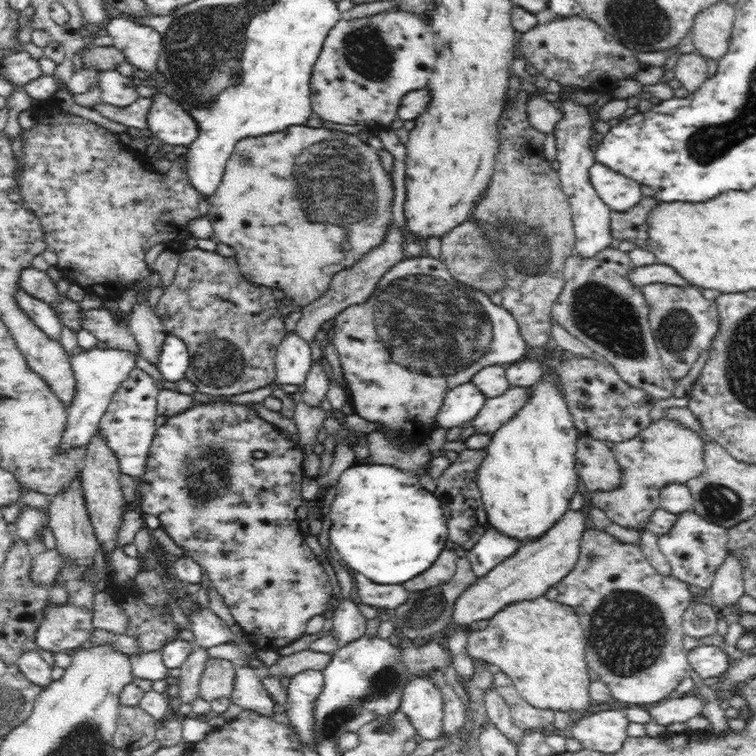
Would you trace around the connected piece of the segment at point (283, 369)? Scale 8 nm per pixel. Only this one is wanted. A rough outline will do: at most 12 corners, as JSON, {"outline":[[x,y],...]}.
{"outline":[[292,327],[279,343],[276,384],[303,386],[311,348]]}

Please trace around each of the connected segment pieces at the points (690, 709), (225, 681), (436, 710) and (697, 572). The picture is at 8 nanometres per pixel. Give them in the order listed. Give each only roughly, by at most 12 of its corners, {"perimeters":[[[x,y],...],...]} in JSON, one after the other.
{"perimeters":[[[673,695],[646,708],[656,724],[701,716],[704,700]],[[208,657],[199,678],[200,698],[228,698],[236,667]],[[422,676],[399,710],[422,739],[443,730],[442,693]],[[693,508],[657,538],[672,576],[710,589],[728,529]]]}

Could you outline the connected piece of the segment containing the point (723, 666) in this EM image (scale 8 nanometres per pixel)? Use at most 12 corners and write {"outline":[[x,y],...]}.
{"outline":[[720,646],[688,649],[691,670],[702,679],[730,669]]}

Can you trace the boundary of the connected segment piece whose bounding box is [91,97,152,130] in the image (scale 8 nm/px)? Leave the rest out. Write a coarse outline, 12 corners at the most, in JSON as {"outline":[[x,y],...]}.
{"outline":[[152,98],[119,108],[101,101],[91,109],[116,124],[146,129]]}

